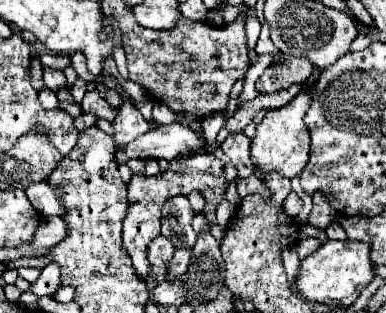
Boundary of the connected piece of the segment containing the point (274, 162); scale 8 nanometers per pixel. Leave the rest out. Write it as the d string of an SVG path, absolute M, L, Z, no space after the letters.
M302 89L284 109L270 109L264 121L256 129L256 137L252 139L252 163L262 171L278 171L284 177L298 175L308 163L310 153L310 133L304 123L304 113L312 103L312 91Z

